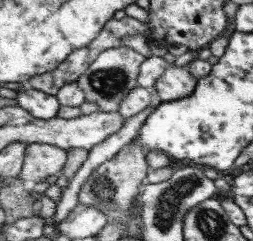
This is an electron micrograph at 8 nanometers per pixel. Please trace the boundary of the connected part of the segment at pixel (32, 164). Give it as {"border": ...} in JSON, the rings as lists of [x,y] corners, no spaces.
{"border":[[[27,145],[23,166],[18,177],[30,186],[46,181],[49,175],[60,174],[67,162],[67,151],[55,145]]]}

